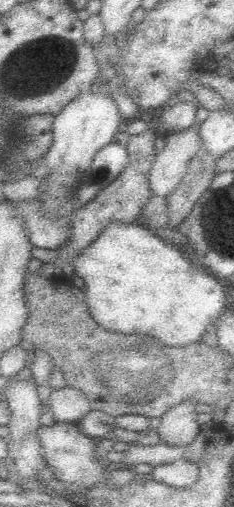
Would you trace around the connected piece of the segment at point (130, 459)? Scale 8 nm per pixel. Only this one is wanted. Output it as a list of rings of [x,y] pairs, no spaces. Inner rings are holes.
[[[162,442],[155,446],[132,445],[129,450],[123,452],[124,464],[136,466],[136,464],[151,464],[153,467],[176,462],[176,459],[187,459],[186,446],[170,446]]]

